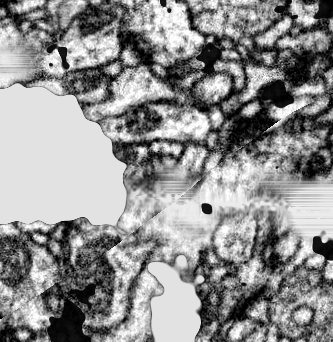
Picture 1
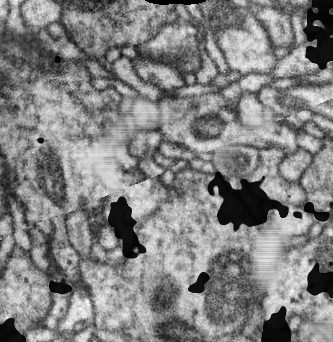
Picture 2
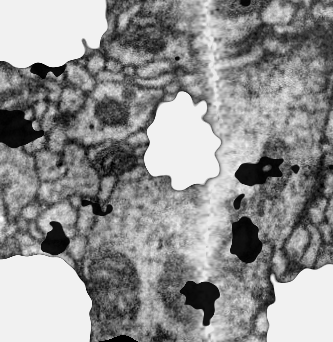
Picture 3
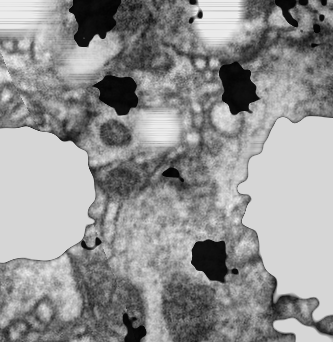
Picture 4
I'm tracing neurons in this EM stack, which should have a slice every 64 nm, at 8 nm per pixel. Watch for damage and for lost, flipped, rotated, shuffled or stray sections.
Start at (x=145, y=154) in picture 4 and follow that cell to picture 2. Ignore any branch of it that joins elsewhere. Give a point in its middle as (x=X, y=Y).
(x=172, y=150)

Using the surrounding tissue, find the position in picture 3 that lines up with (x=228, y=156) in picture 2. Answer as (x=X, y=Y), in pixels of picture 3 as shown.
(x=114, y=152)

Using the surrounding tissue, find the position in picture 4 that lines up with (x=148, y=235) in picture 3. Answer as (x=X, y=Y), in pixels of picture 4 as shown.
(x=153, y=256)

